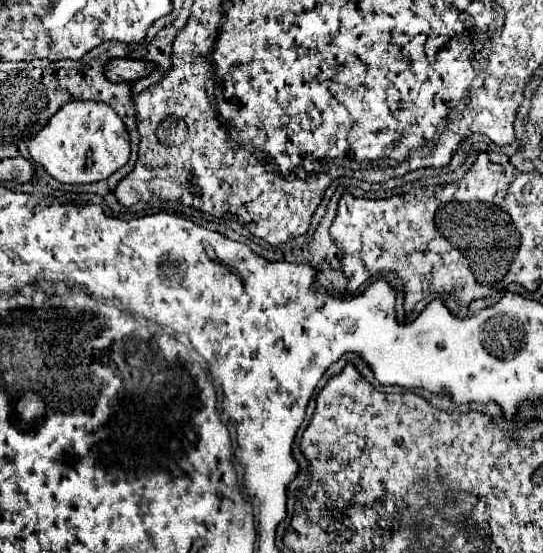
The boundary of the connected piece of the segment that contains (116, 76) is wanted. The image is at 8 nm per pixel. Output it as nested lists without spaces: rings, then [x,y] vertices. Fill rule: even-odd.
[[[110,58],[106,62],[106,78],[110,82],[122,82],[122,80],[138,80],[150,74],[154,66],[144,60],[130,60],[130,58]]]

